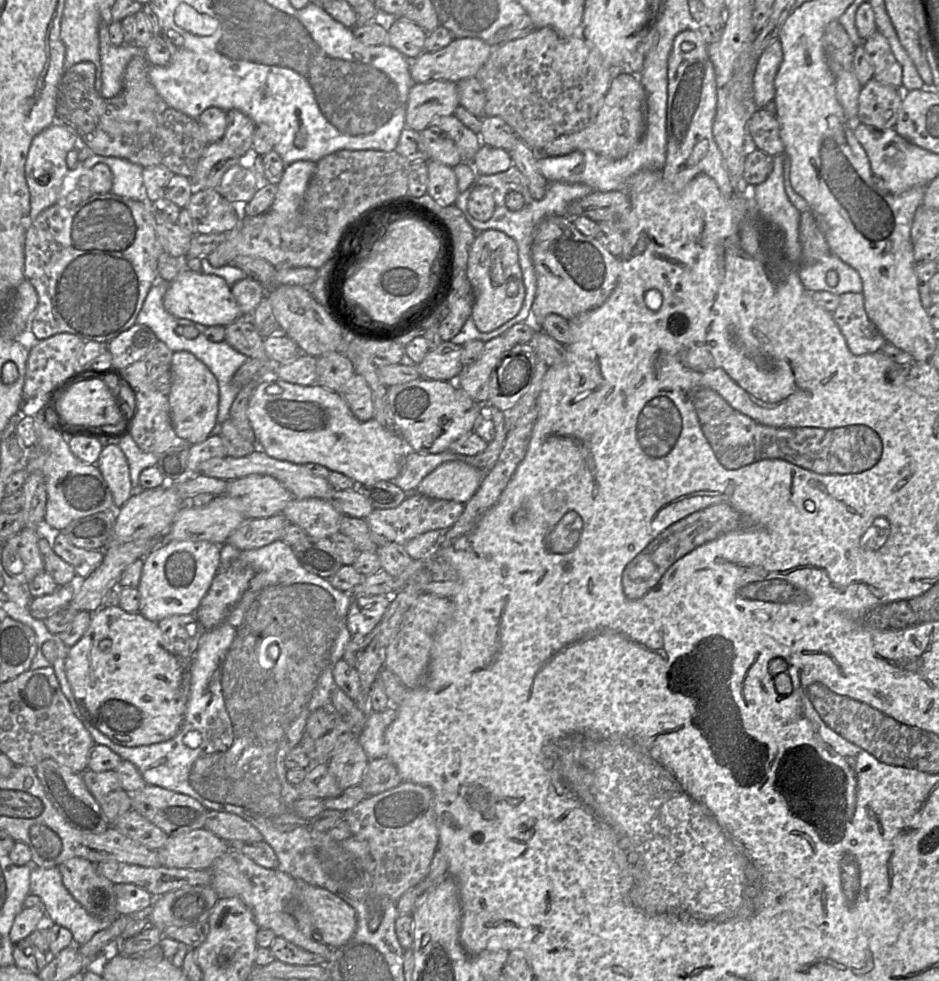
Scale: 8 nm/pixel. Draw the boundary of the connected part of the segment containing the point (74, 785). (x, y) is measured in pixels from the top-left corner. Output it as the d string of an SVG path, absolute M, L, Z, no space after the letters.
M50 758L39 762L34 767L34 771L48 799L71 826L91 834L100 834L109 828L110 823L101 806L85 785L82 773L75 773Z

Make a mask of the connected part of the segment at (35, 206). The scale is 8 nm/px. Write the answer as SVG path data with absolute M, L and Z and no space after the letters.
M67 166L54 167L50 172L50 183L41 184L41 179L34 180L28 175L27 184L30 192L30 214L29 218L33 222L37 216L45 209L60 202L60 191L63 180L68 174Z

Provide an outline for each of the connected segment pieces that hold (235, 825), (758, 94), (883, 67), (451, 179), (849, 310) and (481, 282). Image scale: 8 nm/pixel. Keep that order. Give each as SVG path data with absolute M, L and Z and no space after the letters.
M209 810L204 828L228 843L258 842L264 839L260 831L250 822L228 812Z
M776 38L762 53L754 73L754 102L758 110L763 109L774 99L774 80L782 60L781 42Z
M876 31L865 40L864 49L871 58L874 78L882 84L902 88L902 67L884 35Z
M427 162L427 194L441 206L453 205L459 196L454 169L436 162Z
M863 293L840 295L840 302L832 317L843 334L849 350L855 355L879 351L886 339L870 321L864 307Z
M494 229L477 233L470 248L466 274L474 297L471 318L480 332L491 332L519 313L526 291L518 245L513 238Z

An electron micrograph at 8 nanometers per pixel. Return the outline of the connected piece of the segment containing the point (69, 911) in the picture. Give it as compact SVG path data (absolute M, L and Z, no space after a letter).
M32 866L30 875L30 894L39 896L43 902L46 919L51 924L63 926L71 931L73 944L81 946L98 933L107 928L112 922L103 922L89 914L86 909L77 902L68 889L64 886L58 867L43 868Z

